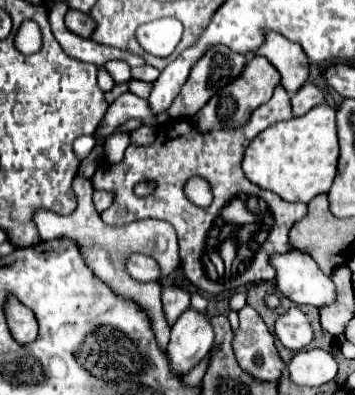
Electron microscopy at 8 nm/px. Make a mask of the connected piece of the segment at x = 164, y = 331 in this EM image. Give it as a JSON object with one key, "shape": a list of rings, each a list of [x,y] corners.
{"shape":[[[76,176],[72,183],[73,191],[76,198],[79,198],[79,206],[73,214],[69,216],[59,216],[55,212],[47,212],[47,210],[39,210],[35,214],[35,224],[39,228],[39,236],[41,240],[53,240],[53,238],[61,238],[61,236],[69,236],[75,238],[77,244],[83,248],[85,260],[89,262],[91,270],[109,286],[113,286],[113,290],[117,290],[117,294],[139,302],[145,312],[149,314],[151,322],[153,322],[153,332],[155,338],[159,342],[159,346],[165,350],[169,344],[169,330],[171,326],[165,320],[165,312],[161,310],[161,286],[159,282],[137,282],[133,280],[127,272],[125,272],[125,262],[129,258],[129,254],[139,252],[139,254],[147,254],[151,258],[157,260],[159,268],[161,268],[161,278],[167,278],[177,266],[179,266],[179,244],[177,244],[177,234],[175,228],[165,222],[165,220],[137,220],[125,226],[109,226],[101,220],[99,212],[93,206],[93,184],[91,180]]]}

